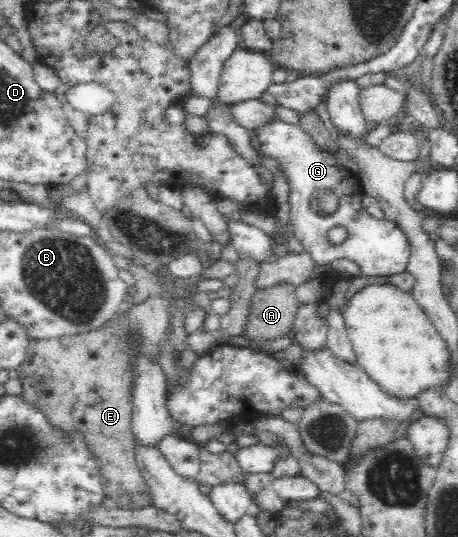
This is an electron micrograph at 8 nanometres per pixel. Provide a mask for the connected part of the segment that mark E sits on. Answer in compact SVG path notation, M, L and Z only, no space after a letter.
M161 296L147 298L141 304L127 308L125 312L114 314L107 324L99 329L89 329L85 333L61 337L31 340L24 361L17 366L17 376L22 390L20 395L31 405L43 410L49 423L65 433L81 433L89 452L97 457L100 478L105 484L107 501L111 506L122 510L138 510L152 505L147 481L141 474L135 458L134 434L132 433L133 388L135 388L135 369L133 360L137 356L148 358L160 364L163 342L167 340L171 326L171 302Z

